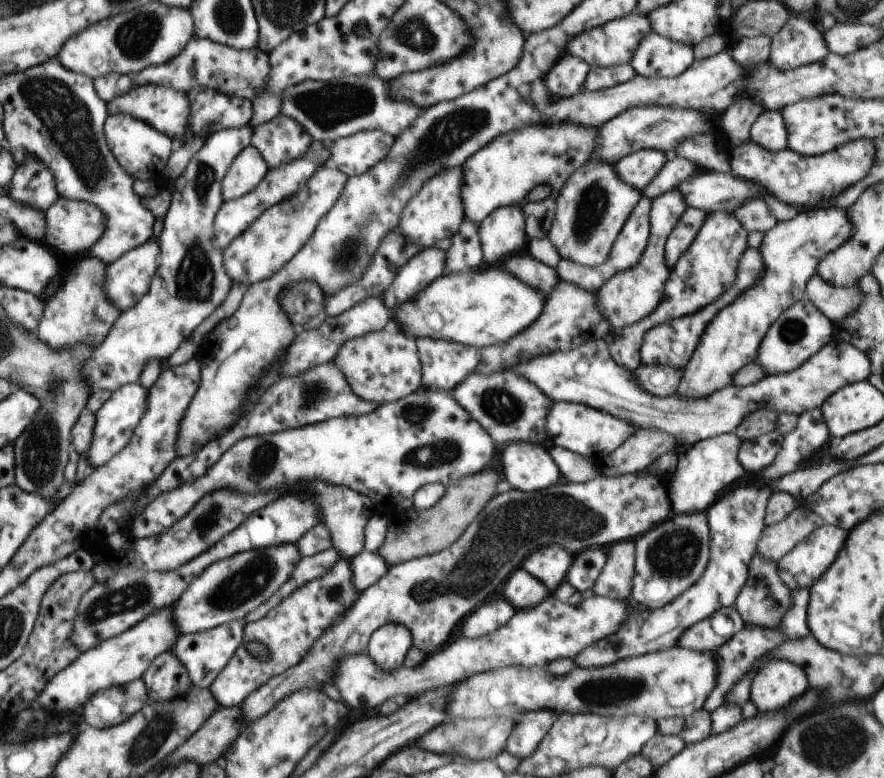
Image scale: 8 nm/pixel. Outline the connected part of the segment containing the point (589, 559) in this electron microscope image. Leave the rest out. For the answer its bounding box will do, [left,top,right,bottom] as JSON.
[566,548,607,590]

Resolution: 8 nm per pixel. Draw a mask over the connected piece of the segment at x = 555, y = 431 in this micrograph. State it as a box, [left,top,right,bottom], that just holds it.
[545,401,636,465]

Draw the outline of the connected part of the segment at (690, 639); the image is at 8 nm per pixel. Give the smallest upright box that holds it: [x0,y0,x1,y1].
[677,615,729,651]

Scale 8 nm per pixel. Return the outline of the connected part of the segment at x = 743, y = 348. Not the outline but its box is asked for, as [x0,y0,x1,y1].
[676,207,852,399]

